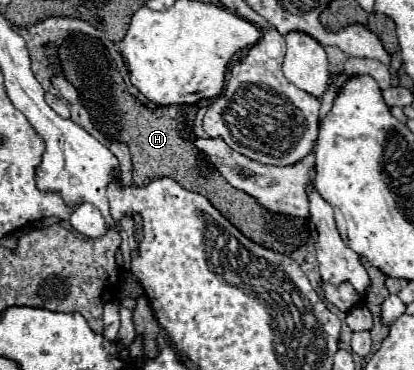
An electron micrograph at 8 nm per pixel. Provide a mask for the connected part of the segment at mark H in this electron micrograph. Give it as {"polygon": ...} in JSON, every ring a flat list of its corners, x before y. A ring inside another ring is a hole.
{"polygon":[[70,34,68,38,64,38,64,42,60,44,58,48,58,64,60,64,60,70,62,74,66,76,66,80,78,90,80,94,80,102,86,106,86,110,90,112,90,118,94,122,94,126,110,140,118,140,118,142,124,142,128,144,130,148,130,154,132,154,132,164,134,164,134,184,136,186,144,186,148,184,150,180,154,178,162,178,162,176,168,176,168,178,174,178,182,188,186,190,192,190,192,192,198,192,202,196,206,196,216,210,220,210,222,216,226,216,244,236,248,236,252,242,260,244,260,246,266,246,274,252,290,252,290,250,296,250,298,246,306,244,308,240,308,226,306,226,306,220,302,218,292,218,292,216,284,216,284,214,274,214,270,210,266,210,256,198,248,196,246,192,242,190,236,190,234,186,230,186,224,176,216,170,214,164,210,164,208,156,196,148,194,140,196,140,196,134,192,130,194,126,194,118,196,118,196,112,198,112,198,106,196,104,172,104,172,106,158,106,158,110,150,110,148,106,144,106,140,100,136,100,128,90,126,90,126,84,114,64,114,60,108,56,108,50,104,48,104,44,98,40,98,38,92,38,88,34]]}

